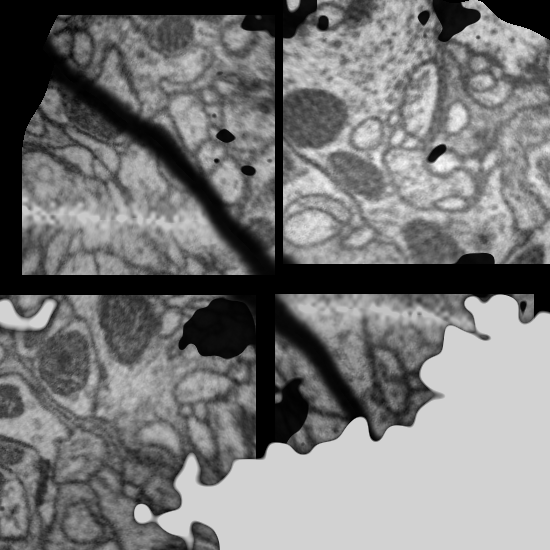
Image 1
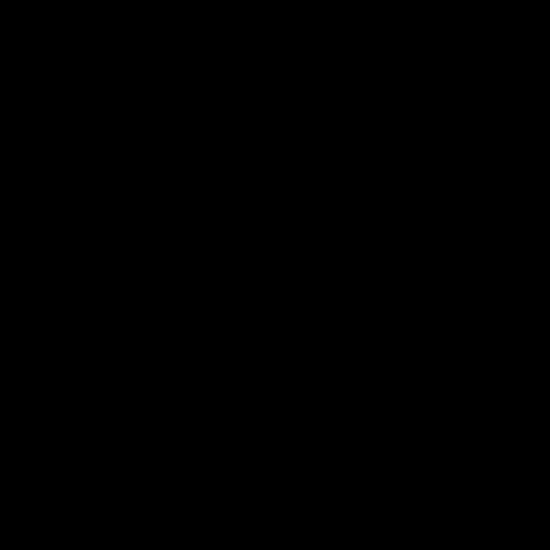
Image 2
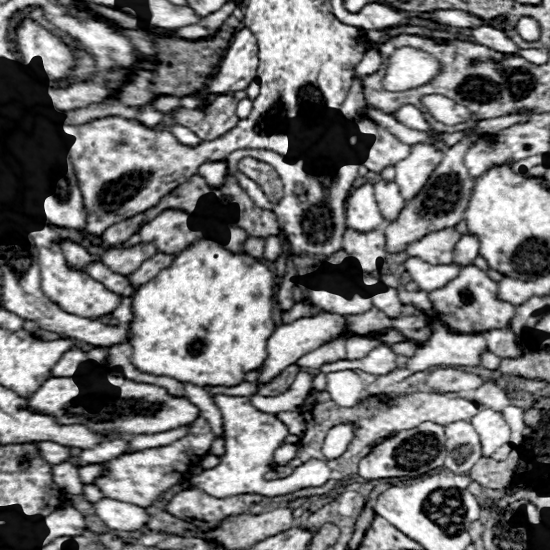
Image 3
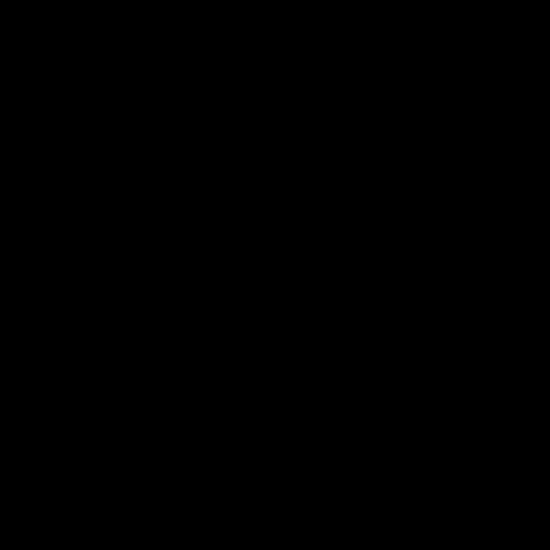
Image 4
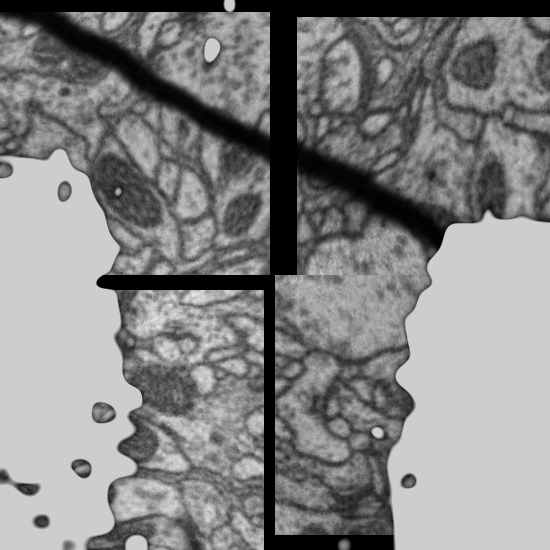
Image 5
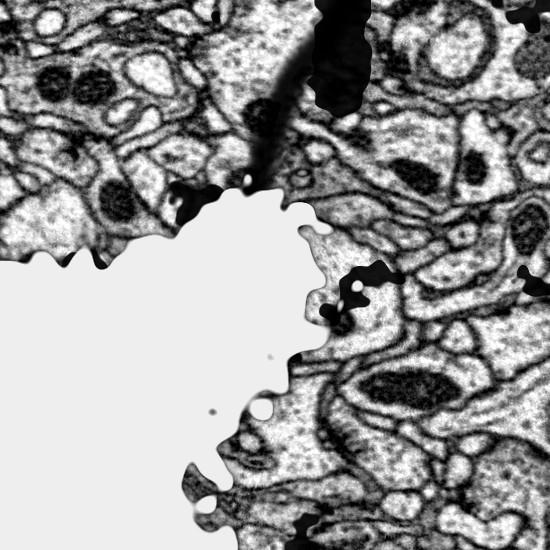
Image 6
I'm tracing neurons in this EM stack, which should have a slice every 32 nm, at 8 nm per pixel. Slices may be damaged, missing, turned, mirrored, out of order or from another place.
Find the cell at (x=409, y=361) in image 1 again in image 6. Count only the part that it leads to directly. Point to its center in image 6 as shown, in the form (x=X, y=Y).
(x=409, y=238)

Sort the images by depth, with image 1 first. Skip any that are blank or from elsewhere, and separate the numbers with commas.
1, 5, 3, 6

